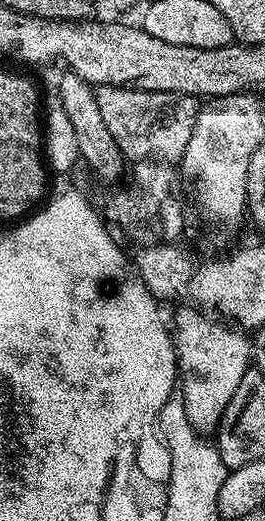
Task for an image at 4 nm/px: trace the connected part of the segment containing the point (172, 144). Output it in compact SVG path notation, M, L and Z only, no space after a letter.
M100 86L96 90L96 104L100 104L100 116L107 126L108 132L112 135L112 140L116 140L116 144L120 148L123 159L130 160L157 160L167 164L174 164L181 159L182 153L188 148L188 140L192 140L192 128L196 128L196 116L200 109L199 99L188 96L187 94L177 94L176 92L156 92L155 90L133 90L130 86Z

